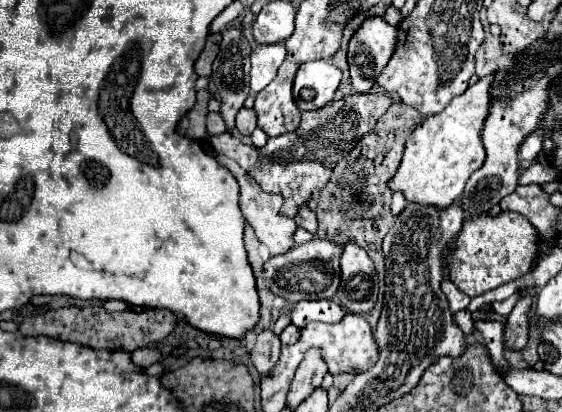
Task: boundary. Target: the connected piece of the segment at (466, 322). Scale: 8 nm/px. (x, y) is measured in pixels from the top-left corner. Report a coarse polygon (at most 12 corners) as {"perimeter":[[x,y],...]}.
{"perimeter":[[468,311],[456,315],[458,327],[466,335],[474,331],[474,321]]}

